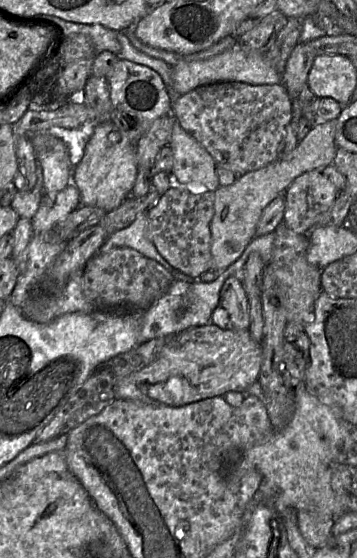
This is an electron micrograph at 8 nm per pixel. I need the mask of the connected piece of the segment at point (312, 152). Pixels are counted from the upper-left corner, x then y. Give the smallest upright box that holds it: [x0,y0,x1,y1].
[211,120,337,271]

